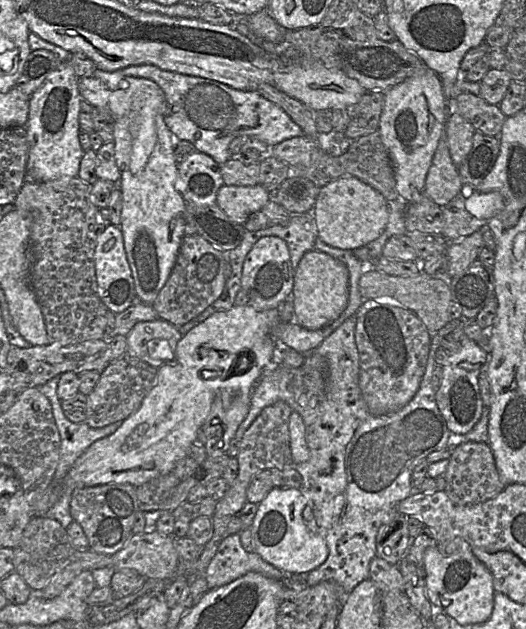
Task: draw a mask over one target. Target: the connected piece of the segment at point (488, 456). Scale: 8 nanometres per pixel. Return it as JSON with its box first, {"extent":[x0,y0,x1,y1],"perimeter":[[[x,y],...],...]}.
{"extent":[444,442,506,506],"perimeter":[[[465,442],[455,446],[444,477],[444,491],[458,506],[483,503],[497,496],[506,486],[500,478],[493,452],[485,442]]]}

